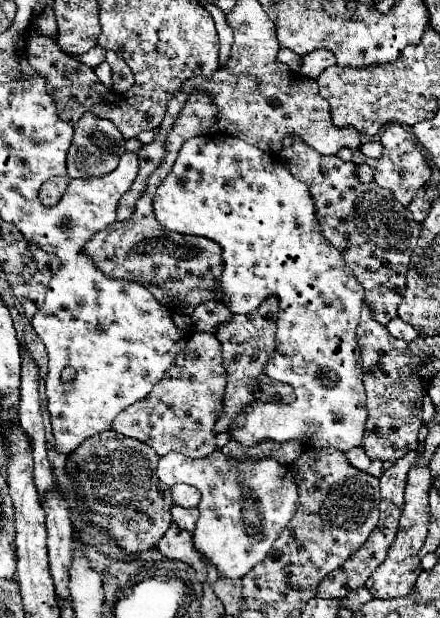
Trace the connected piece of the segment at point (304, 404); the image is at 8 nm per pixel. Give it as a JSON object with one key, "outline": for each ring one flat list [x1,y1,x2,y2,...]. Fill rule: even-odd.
{"outline":[[200,135,182,145,174,167,158,187,154,213,156,219,170,231,202,235,220,243,224,255,222,291,228,295,226,307,230,307,232,313,250,313,250,309,256,309,272,295,280,301,276,351,268,361,266,375,274,381,286,381,292,385,296,399,288,404,256,400,246,407,246,413,234,419,232,437,248,445,262,439,296,439,316,447,340,447,342,451,362,445,366,437,368,411,356,327,360,321,364,287,348,271,342,253,320,235,308,187,294,179,290,171,286,171,286,167,272,155,266,155,242,139,230,135]]}

